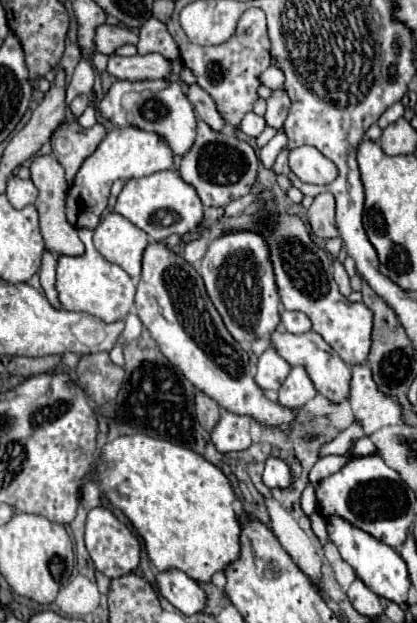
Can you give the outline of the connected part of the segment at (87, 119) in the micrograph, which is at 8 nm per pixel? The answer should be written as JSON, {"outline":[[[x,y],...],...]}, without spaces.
{"outline":[[[94,92],[90,94],[90,104],[88,104],[88,108],[84,110],[84,114],[78,118],[78,122],[80,122],[82,126],[86,126],[86,128],[96,122],[96,94],[94,94]]]}

